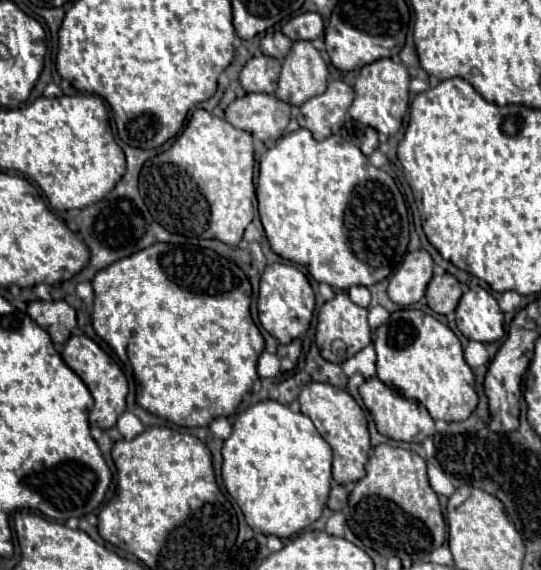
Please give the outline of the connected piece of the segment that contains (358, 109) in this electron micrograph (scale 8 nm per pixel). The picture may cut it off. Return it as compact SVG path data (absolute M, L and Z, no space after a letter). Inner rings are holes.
M379 59L361 67L359 77L353 85L355 99L353 99L353 105L349 107L349 115L359 123L373 127L379 133L395 135L409 107L409 79L411 77L405 65L397 63L395 59Z

